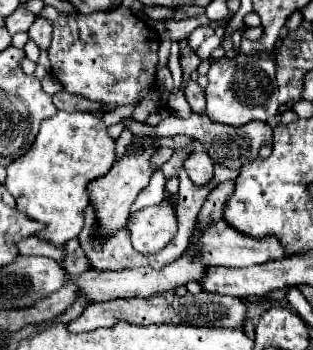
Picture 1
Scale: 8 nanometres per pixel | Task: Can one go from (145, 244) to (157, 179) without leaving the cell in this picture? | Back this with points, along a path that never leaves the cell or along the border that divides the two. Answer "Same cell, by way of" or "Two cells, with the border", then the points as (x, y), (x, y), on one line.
Two cells, with the border (132, 214), (138, 212), (138, 210), (147, 208), (148, 206), (159, 204), (160, 202), (162, 202), (162, 200), (164, 200), (166, 194)

